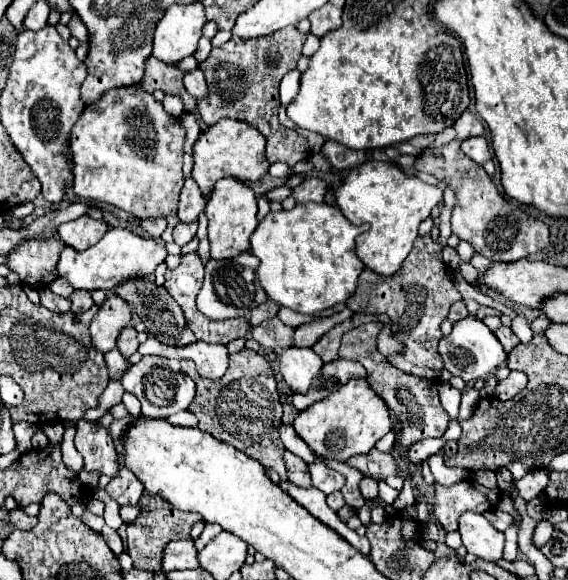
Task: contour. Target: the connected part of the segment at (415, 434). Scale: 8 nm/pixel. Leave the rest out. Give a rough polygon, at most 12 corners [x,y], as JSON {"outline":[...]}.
{"outline":[[381,321],[345,333],[339,355],[401,423],[401,445],[443,437],[437,381],[393,367],[377,351]]}

